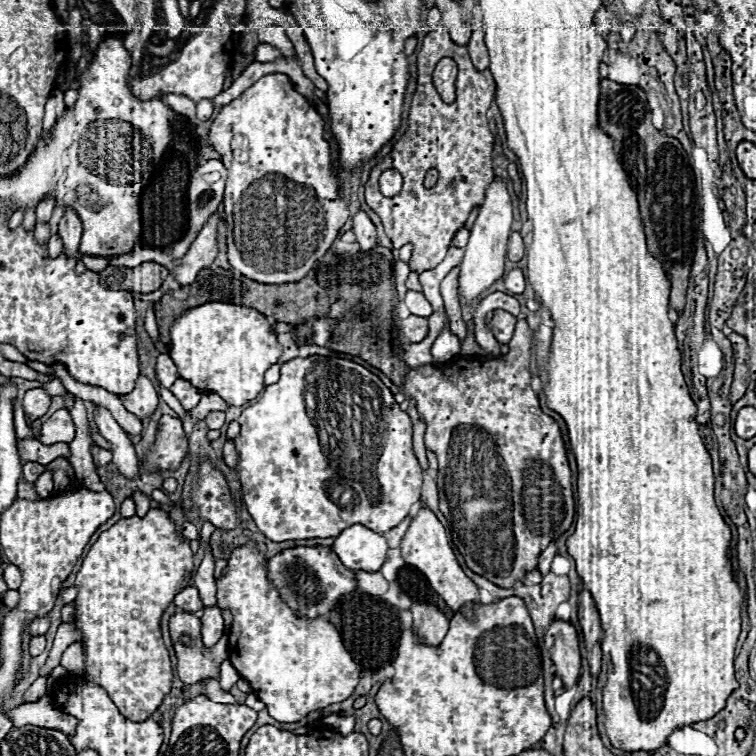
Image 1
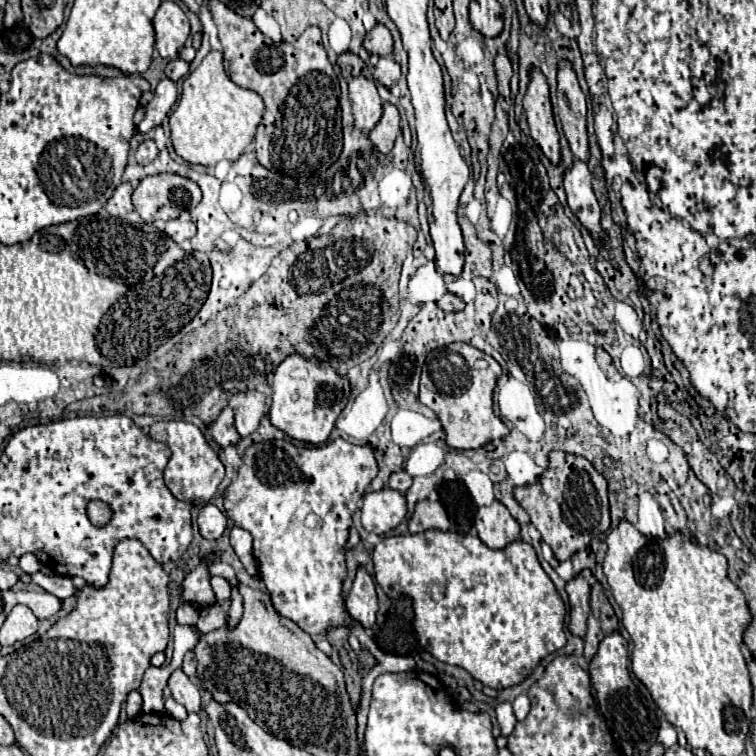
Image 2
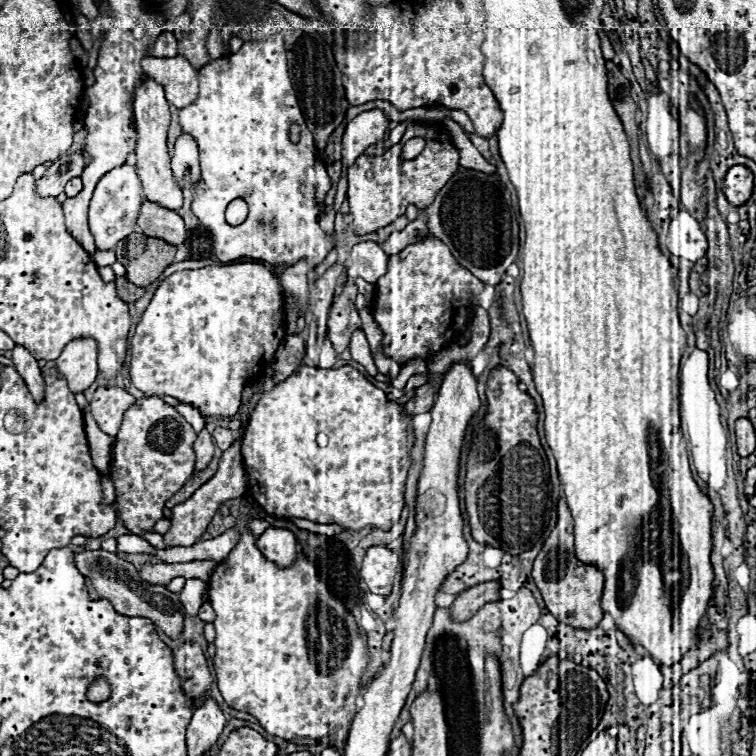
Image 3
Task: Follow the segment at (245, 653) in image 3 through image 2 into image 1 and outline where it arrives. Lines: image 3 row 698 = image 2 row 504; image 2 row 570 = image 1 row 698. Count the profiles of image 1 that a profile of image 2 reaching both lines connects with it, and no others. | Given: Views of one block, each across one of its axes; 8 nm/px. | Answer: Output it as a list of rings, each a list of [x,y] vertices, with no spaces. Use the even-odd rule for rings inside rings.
[[[244,544],[236,548],[228,560],[226,574],[216,582],[218,586],[216,598],[220,608],[226,608],[234,614],[228,644],[230,662],[240,672],[240,676],[252,684],[254,694],[266,704],[272,718],[276,718],[278,722],[298,722],[314,710],[322,710],[330,704],[346,700],[354,692],[360,680],[360,672],[358,664],[344,648],[338,630],[330,622],[326,622],[322,616],[314,620],[298,618],[280,600],[278,592],[266,578],[266,564],[268,564],[266,558],[256,550],[254,544]]]

